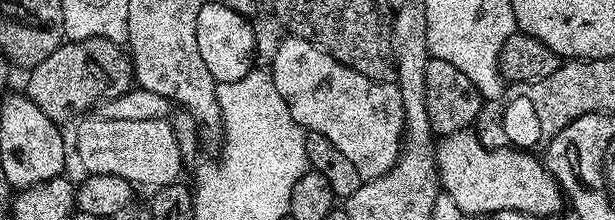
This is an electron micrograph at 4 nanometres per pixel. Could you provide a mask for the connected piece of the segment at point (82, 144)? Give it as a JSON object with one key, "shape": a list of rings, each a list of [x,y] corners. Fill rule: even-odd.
{"shape":[[[84,119],[75,132],[73,152],[79,155],[87,174],[117,174],[117,178],[125,178],[133,186],[144,184],[148,190],[164,188],[167,184],[176,183],[180,179],[179,171],[184,171],[181,153],[177,146],[177,137],[167,120],[150,120],[149,122],[117,122],[116,120]]]}

